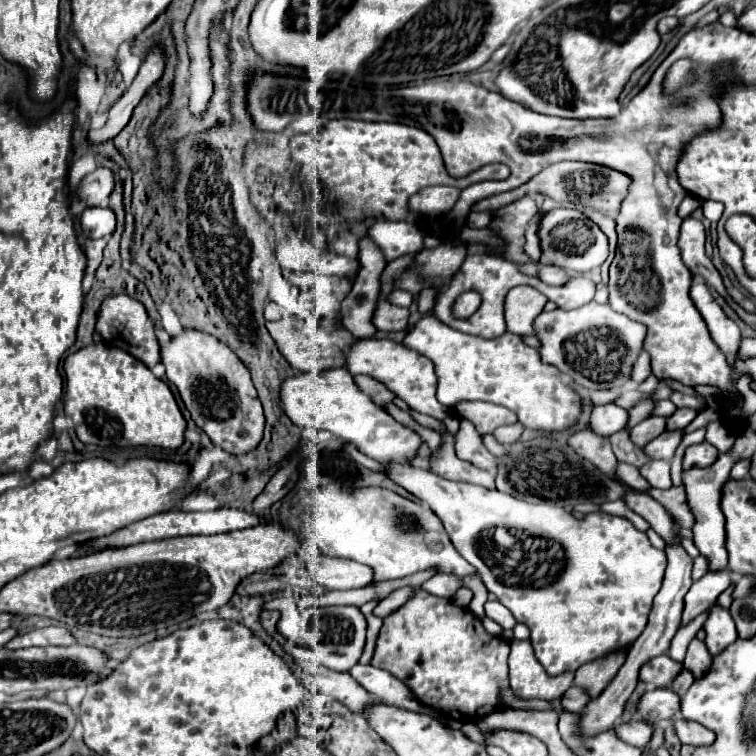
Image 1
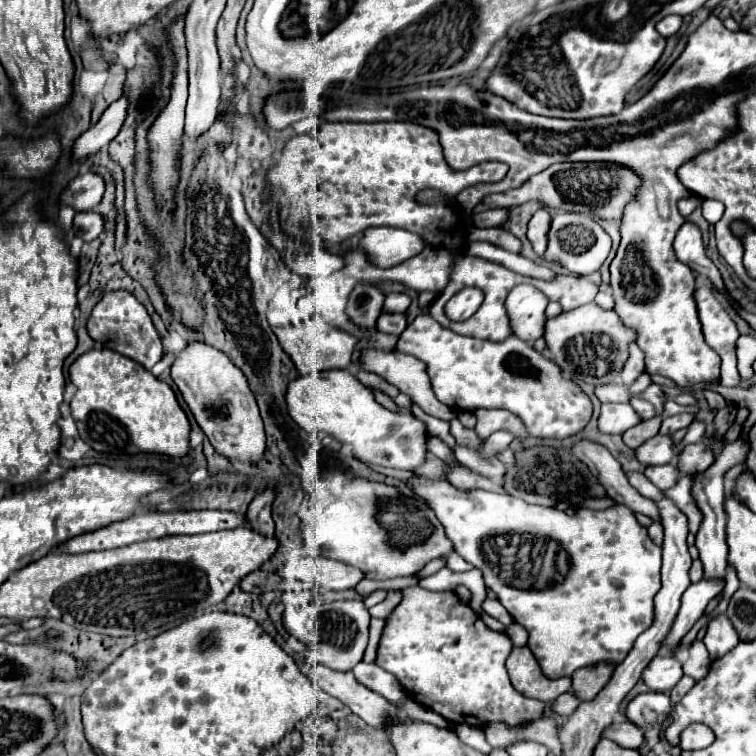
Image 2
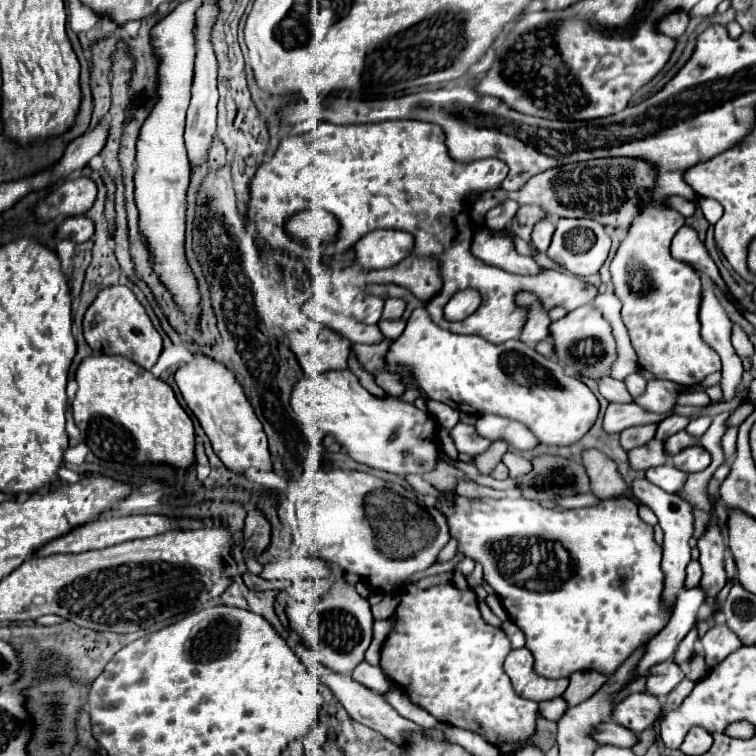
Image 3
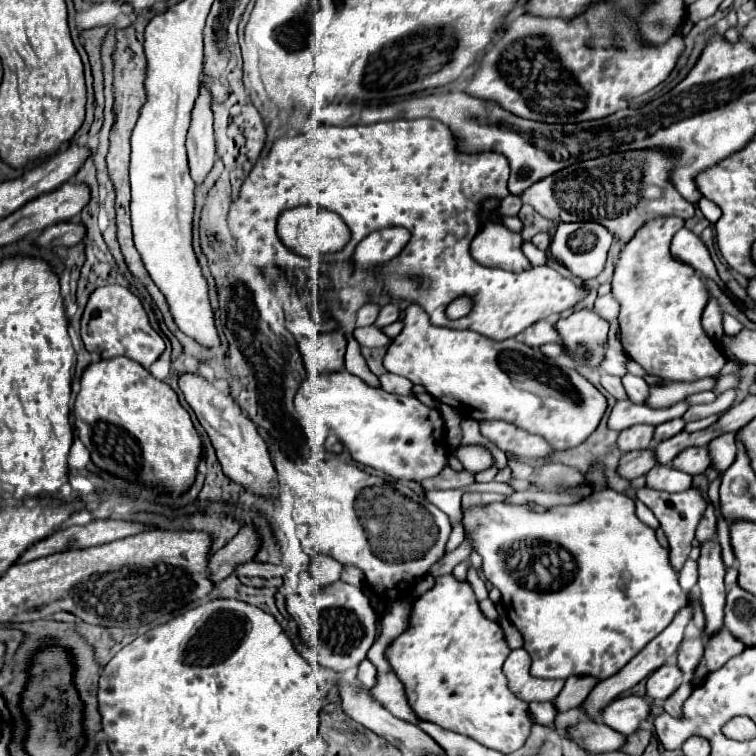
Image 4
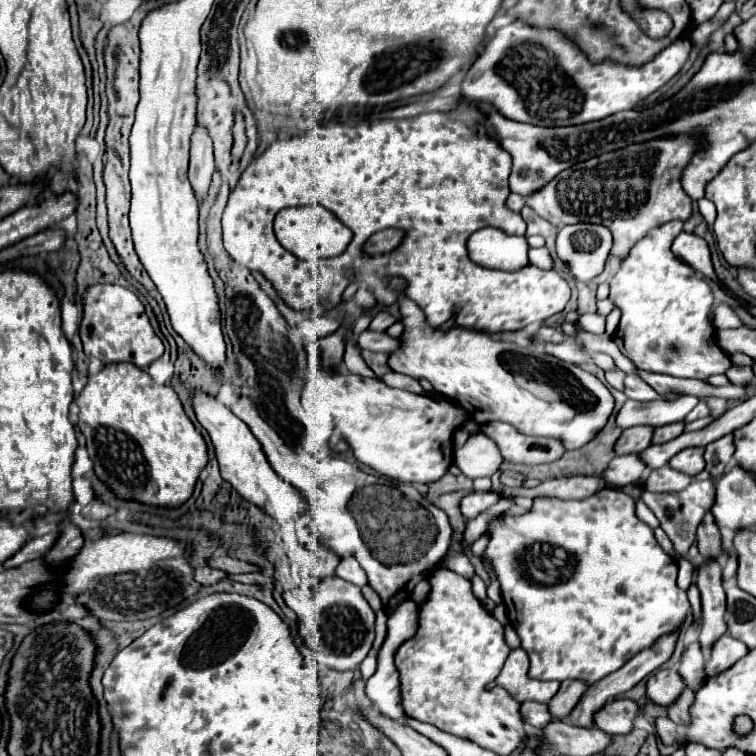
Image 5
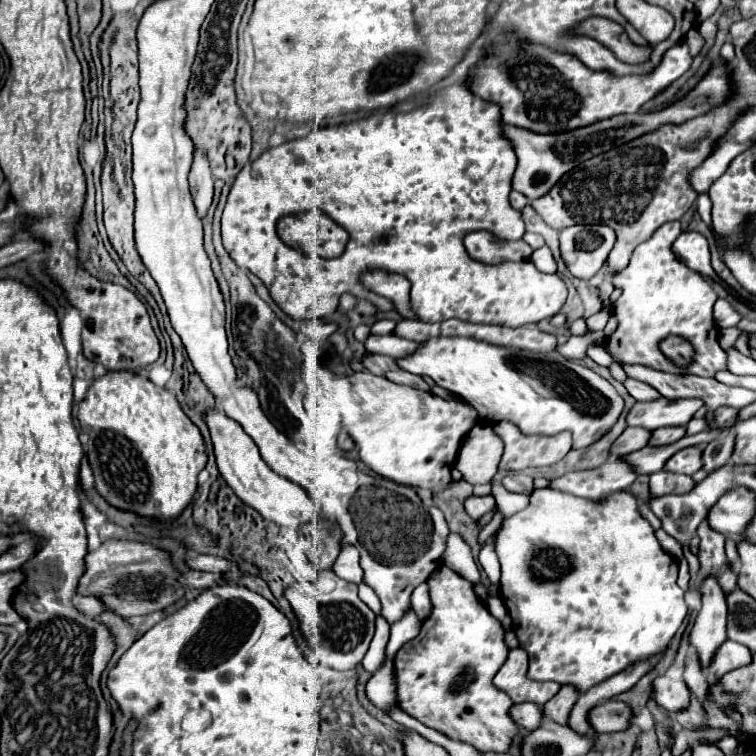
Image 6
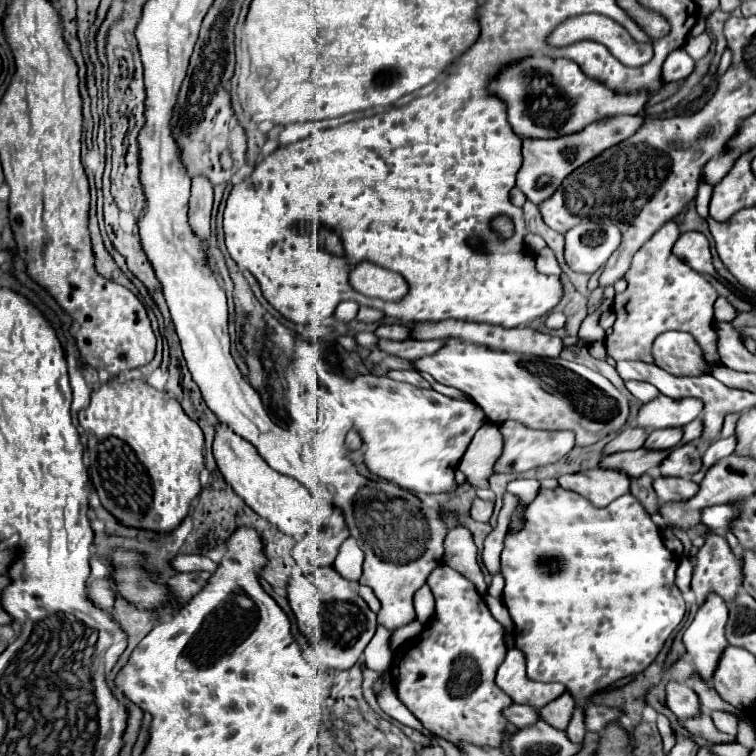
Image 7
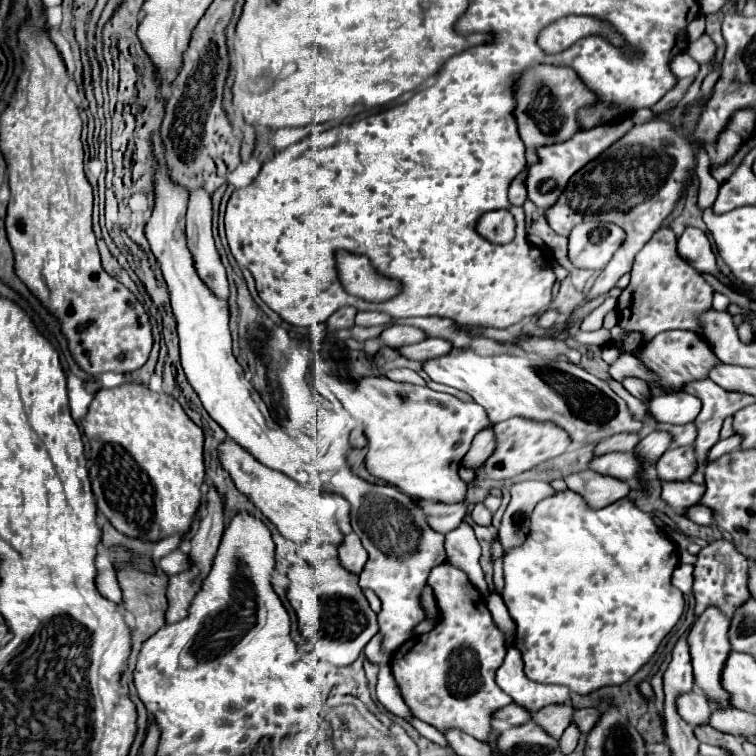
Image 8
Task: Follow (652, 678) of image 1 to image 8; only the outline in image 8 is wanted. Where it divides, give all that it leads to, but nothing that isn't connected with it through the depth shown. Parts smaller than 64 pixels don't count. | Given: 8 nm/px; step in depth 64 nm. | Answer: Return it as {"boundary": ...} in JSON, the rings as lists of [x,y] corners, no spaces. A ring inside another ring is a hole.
{"boundary":[[[700,690],[682,694],[676,700],[678,706],[678,714],[692,726],[704,726],[710,722],[710,704],[704,698],[704,694],[700,694]]]}

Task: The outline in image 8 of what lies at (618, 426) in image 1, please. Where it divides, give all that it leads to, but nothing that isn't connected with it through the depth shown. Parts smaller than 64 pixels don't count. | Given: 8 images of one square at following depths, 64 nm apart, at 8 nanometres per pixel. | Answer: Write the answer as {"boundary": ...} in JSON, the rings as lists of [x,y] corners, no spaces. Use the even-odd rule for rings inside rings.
{"boundary":[[[672,392],[664,396],[656,396],[648,404],[650,414],[658,422],[668,422],[668,424],[688,424],[700,414],[700,400],[692,394]]]}

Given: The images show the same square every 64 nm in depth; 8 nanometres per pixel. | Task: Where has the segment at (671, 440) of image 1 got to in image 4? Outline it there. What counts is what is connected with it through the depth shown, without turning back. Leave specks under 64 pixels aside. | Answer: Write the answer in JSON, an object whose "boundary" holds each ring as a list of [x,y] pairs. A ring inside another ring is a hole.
{"boundary":[[[650,448],[648,450],[634,450],[634,452],[628,452],[628,454],[622,454],[620,466],[616,468],[616,472],[624,480],[634,480],[634,478],[646,474],[654,466],[656,466],[656,460],[654,460]]]}

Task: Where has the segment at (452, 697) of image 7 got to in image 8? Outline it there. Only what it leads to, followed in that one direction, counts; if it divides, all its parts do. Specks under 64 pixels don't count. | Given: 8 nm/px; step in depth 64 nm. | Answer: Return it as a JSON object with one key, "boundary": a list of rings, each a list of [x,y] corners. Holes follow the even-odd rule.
{"boundary":[[[450,562],[432,568],[427,585],[436,596],[442,620],[432,632],[410,638],[394,652],[390,660],[392,674],[414,716],[440,732],[460,728],[478,740],[486,740],[492,728],[492,714],[512,704],[512,698],[494,682],[494,674],[506,656],[504,634],[496,628],[480,592]]]}

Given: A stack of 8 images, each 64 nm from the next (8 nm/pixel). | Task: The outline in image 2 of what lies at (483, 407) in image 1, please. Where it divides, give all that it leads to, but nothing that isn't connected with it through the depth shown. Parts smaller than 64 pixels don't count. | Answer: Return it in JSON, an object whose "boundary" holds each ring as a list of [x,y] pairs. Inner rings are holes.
{"boundary":[[[476,410],[474,416],[478,418],[474,430],[482,440],[486,440],[496,430],[508,430],[516,440],[528,438],[528,430],[520,422],[520,418],[516,418],[514,414],[506,410]]]}

